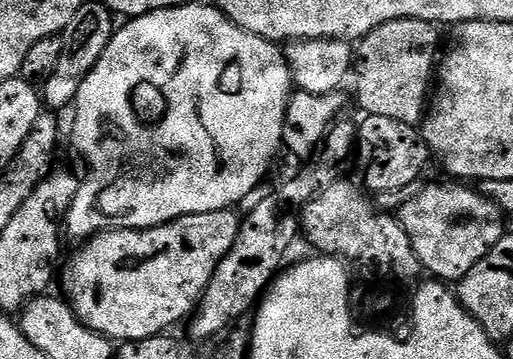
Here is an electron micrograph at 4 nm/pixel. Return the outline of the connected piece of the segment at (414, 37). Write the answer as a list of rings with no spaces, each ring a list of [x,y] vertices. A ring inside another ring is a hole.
[[[394,19],[358,42],[354,49],[356,101],[367,116],[383,115],[413,127],[423,122],[438,69],[440,33],[437,26],[422,23],[422,19]]]

